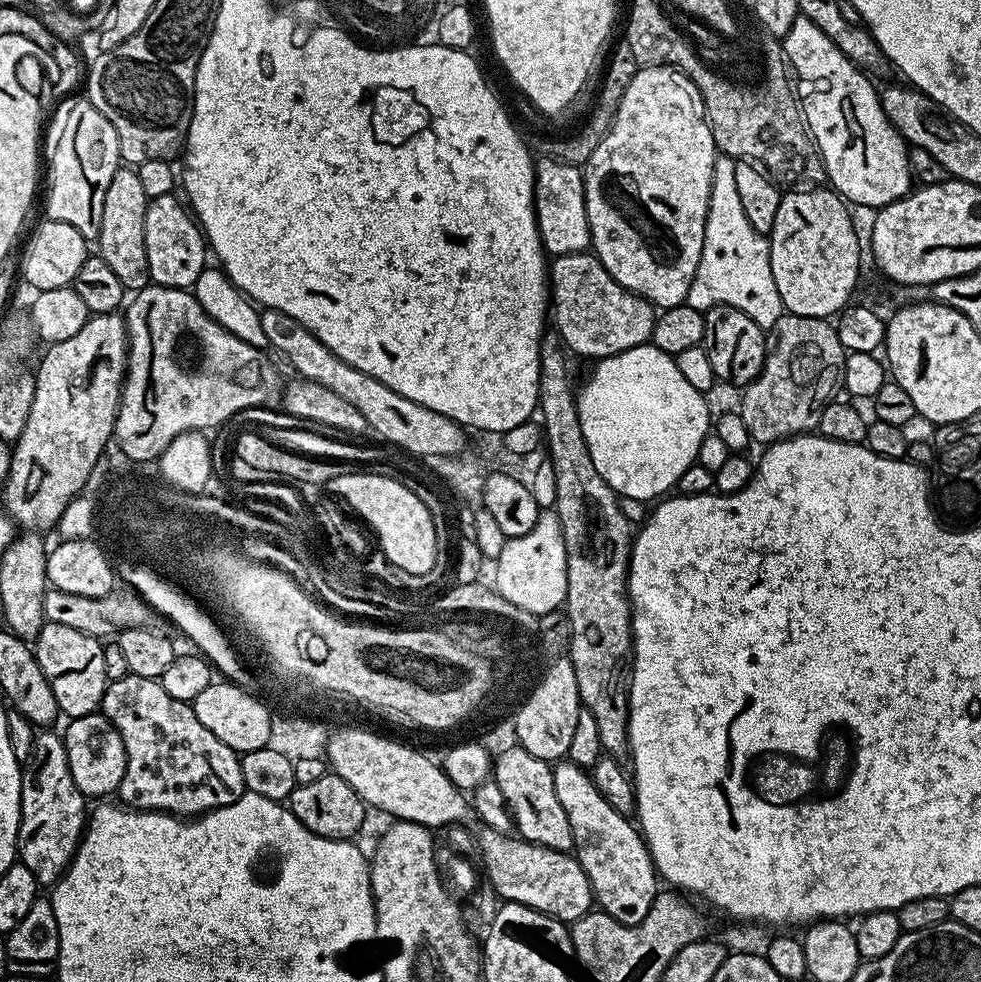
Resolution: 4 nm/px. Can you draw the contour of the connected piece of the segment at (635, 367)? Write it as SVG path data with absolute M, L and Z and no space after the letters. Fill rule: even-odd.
M651 342L634 346L622 354L597 359L595 364L596 369L589 374L584 389L579 389L576 401L590 458L594 458L598 474L602 474L621 497L655 501L676 488L676 480L694 463L704 437L709 435L710 418L708 422L705 393L694 390L678 370L675 359L655 348Z

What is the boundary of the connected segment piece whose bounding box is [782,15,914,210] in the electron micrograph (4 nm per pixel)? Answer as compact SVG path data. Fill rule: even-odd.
M797 16L782 39L782 47L795 79L796 76L800 79L800 85L797 83L794 91L804 114L804 123L816 141L816 151L822 161L823 171L828 171L827 183L845 201L853 205L861 204L871 210L882 209L890 202L907 196L914 184L908 165L909 145L886 118L877 89L872 89L872 84L868 81L871 79L848 60L846 54L842 54L842 50L838 50L838 46L834 46L834 42L830 42L830 38L826 38L818 26L814 26L814 22L804 16Z

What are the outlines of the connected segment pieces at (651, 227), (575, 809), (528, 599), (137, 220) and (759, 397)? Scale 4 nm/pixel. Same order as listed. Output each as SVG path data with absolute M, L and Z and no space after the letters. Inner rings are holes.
M640 66L634 78L630 78L630 86L626 86L626 94L622 94L622 102L618 106L618 114L610 126L608 133L598 142L598 150L590 154L587 164L583 165L584 193L586 194L586 214L592 231L591 251L606 266L611 274L626 290L641 296L657 309L673 308L685 303L688 299L690 282L694 282L694 274L698 270L698 262L702 258L702 242L706 234L706 214L710 206L710 186L714 178L714 162L718 149L712 131L708 125L708 117L704 115L704 103L700 97L698 86L685 72L671 66Z
M565 758L553 767L552 777L554 794L558 794L558 802L562 802L570 822L574 855L589 879L599 911L623 924L642 922L658 891L658 873L639 827L602 798L591 775L581 765Z
M543 509L538 522L530 533L509 537L496 557L493 585L504 599L541 618L567 601L568 563L566 562L565 538L555 511Z
M121 166L117 168L114 178L110 178L110 186L106 186L106 202L102 202L98 254L106 266L114 270L118 282L122 282L122 286L132 294L152 283L150 262L146 258L146 210L149 199L136 168Z
M780 316L766 332L762 370L743 389L744 397L738 405L751 439L767 446L819 429L822 410L833 399L832 391L838 388L845 355L835 323L822 316Z

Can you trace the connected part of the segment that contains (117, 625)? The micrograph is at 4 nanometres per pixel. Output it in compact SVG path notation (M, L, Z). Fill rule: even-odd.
M49 587L42 598L44 619L47 623L71 626L73 630L82 630L82 634L90 634L97 638L115 637L126 628L153 627L158 620L156 612L140 596L128 590L123 591L113 590L107 596L86 598L86 594L66 594L66 590Z

